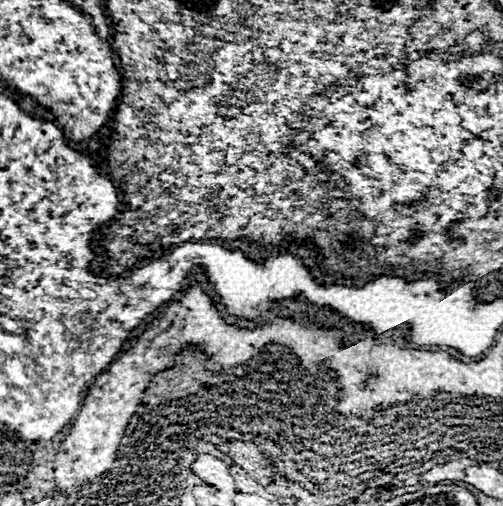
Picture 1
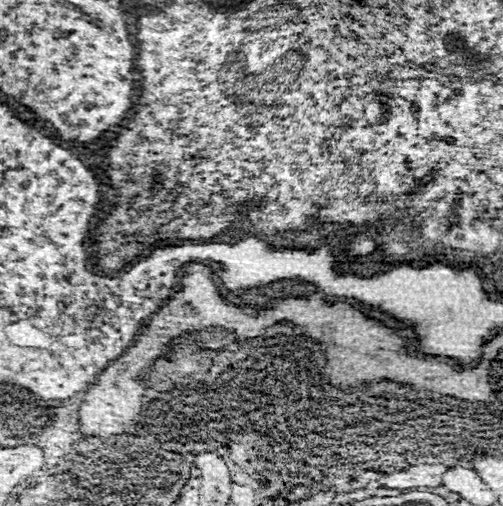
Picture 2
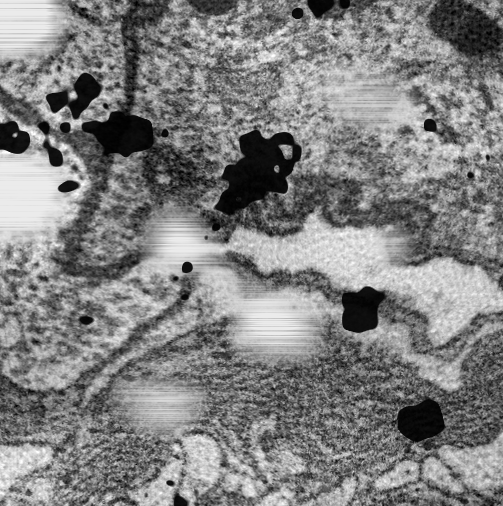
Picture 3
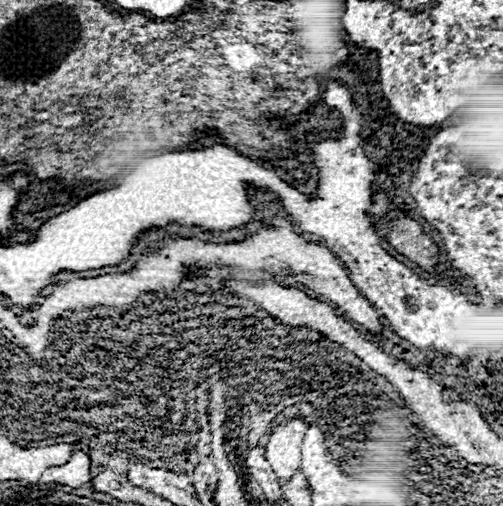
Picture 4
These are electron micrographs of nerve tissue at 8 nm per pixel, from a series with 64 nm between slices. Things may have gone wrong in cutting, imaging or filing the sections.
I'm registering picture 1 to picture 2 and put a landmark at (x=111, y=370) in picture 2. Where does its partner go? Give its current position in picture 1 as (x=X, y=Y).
(x=90, y=384)

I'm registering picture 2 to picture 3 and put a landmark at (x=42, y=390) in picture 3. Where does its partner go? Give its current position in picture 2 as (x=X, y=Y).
(x=48, y=385)

